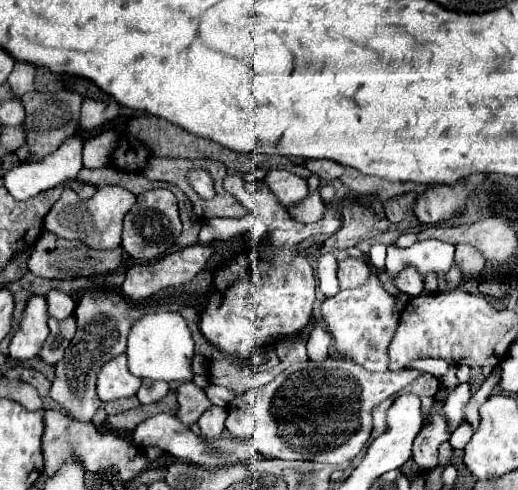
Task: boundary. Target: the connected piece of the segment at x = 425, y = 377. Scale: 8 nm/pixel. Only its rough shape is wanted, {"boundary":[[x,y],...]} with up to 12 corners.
{"boundary":[[421,374],[401,394],[417,394],[427,416],[439,392],[439,380]]}

